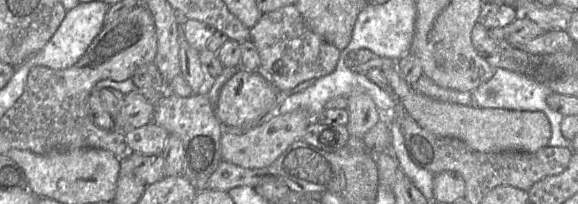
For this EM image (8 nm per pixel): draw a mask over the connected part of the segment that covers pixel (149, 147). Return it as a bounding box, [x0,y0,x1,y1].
[125,122,168,155]

